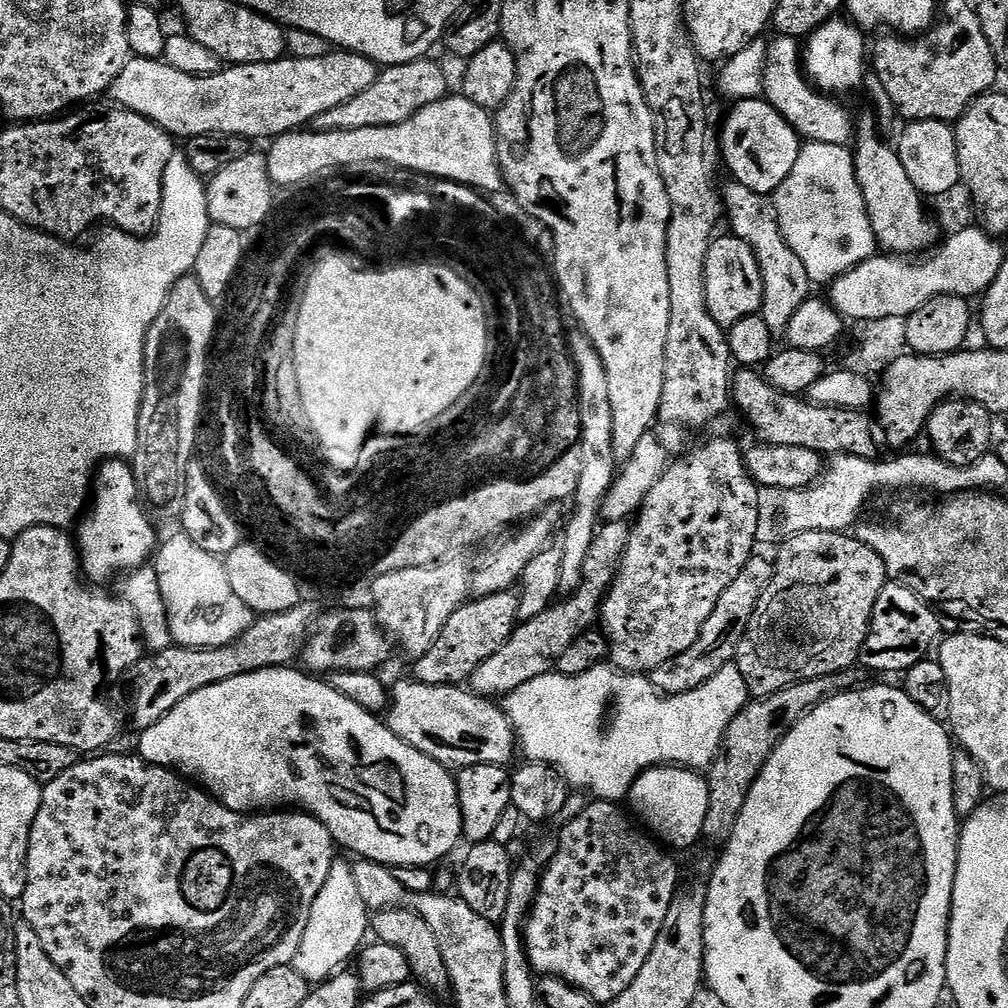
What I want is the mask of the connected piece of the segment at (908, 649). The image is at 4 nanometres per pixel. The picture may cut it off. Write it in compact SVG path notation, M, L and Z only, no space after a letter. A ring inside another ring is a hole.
M895 582L885 584L882 594L878 594L878 602L874 602L872 621L860 651L859 663L876 672L907 672L918 661L925 659L931 648L933 651L941 635L940 624L932 612L935 612L933 605L914 594L914 590L906 590L906 586Z

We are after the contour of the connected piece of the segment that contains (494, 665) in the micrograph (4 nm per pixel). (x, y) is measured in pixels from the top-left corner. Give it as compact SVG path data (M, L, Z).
M609 520L597 527L594 542L590 542L590 551L586 553L586 562L582 562L580 587L564 601L561 599L538 614L538 618L517 623L506 643L474 670L471 691L485 698L503 698L518 690L518 686L526 686L526 682L534 682L534 678L542 678L542 674L555 669L567 647L585 635L591 624L597 623L600 604L616 576L618 561L626 548L628 529L629 525L623 520Z

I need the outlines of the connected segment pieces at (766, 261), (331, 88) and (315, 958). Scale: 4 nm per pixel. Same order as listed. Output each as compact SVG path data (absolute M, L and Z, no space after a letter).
M728 182L724 192L722 188L722 208L726 213L729 229L734 230L734 235L746 241L756 257L762 276L764 297L760 307L759 316L770 326L773 337L780 338L788 331L790 318L798 311L798 306L810 298L810 281L806 274L806 266L802 266L802 258L790 250L786 238L776 220L776 205L765 193L755 192L746 186L735 182Z
M343 50L329 51L322 58L281 58L265 64L233 64L212 76L191 76L182 74L182 70L174 70L174 66L165 64L163 59L142 60L129 59L128 64L114 78L110 87L110 95L121 108L134 114L142 114L150 122L154 122L162 130L166 130L173 138L191 138L196 136L240 136L249 142L267 141L303 129L311 125L326 110L334 110L334 106L342 106L350 102L378 75L378 65L356 52Z
M333 863L318 898L314 898L312 908L308 911L300 949L296 951L296 956L291 962L296 972L312 986L324 983L329 976L341 971L347 965L344 963L348 959L351 961L359 953L365 943L364 935L367 937L370 932L368 907L354 890L349 865L340 863Z

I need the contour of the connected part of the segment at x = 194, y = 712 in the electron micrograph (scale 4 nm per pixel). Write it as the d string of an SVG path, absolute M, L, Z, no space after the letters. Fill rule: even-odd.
M285 666L282 668L263 668L257 672L250 674L242 674L238 678L230 678L226 682L218 682L214 686L206 686L202 690L198 690L194 694L190 694L190 698L186 698L182 702L178 702L178 706L174 706L174 710L170 710L170 714L166 714L158 722L154 722L154 726L143 729L140 735L140 749L138 755L140 759L145 760L147 764L156 764L159 768L168 768L170 771L179 774L181 777L187 778L193 785L199 786L203 791L207 792L213 800L218 801L222 806L226 806L232 812L242 812L245 814L260 814L265 810L299 810L301 813L314 817L318 822L322 822L322 826L332 836L333 841L341 849L349 848L353 852L353 857L361 860L370 860L373 864L383 864L385 866L414 866L415 868L423 868L425 866L435 865L435 860L440 860L443 856L448 856L456 848L456 843L461 843L464 834L464 819L460 813L460 803L458 802L458 790L456 789L456 777L444 765L434 762L434 758L430 758L426 754L422 754L418 750L414 750L414 746L406 746L406 742L402 742L402 738L398 738L389 730L387 723L379 715L367 712L362 706L358 706L358 702L350 702L350 698L346 698L342 694L338 694L338 690L332 687L331 683L322 681L315 675L309 674L307 671L299 670L295 672L295 667Z

